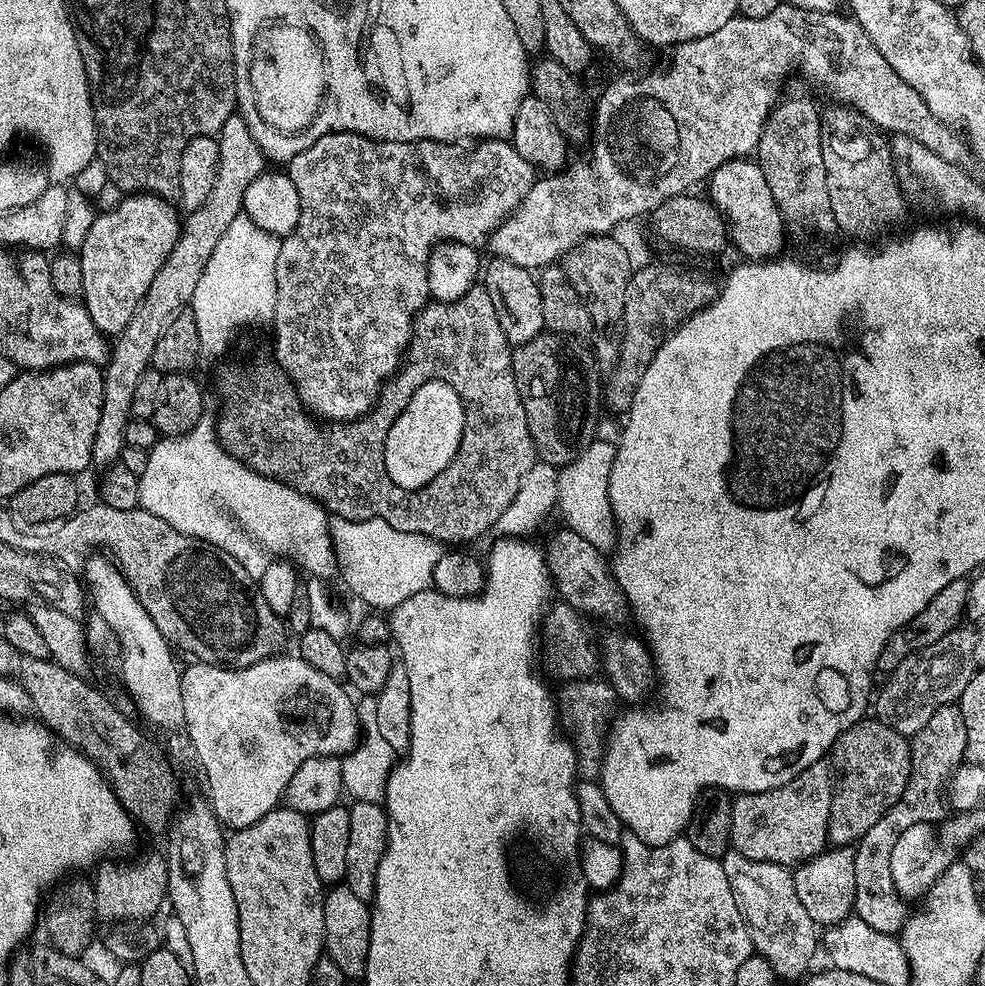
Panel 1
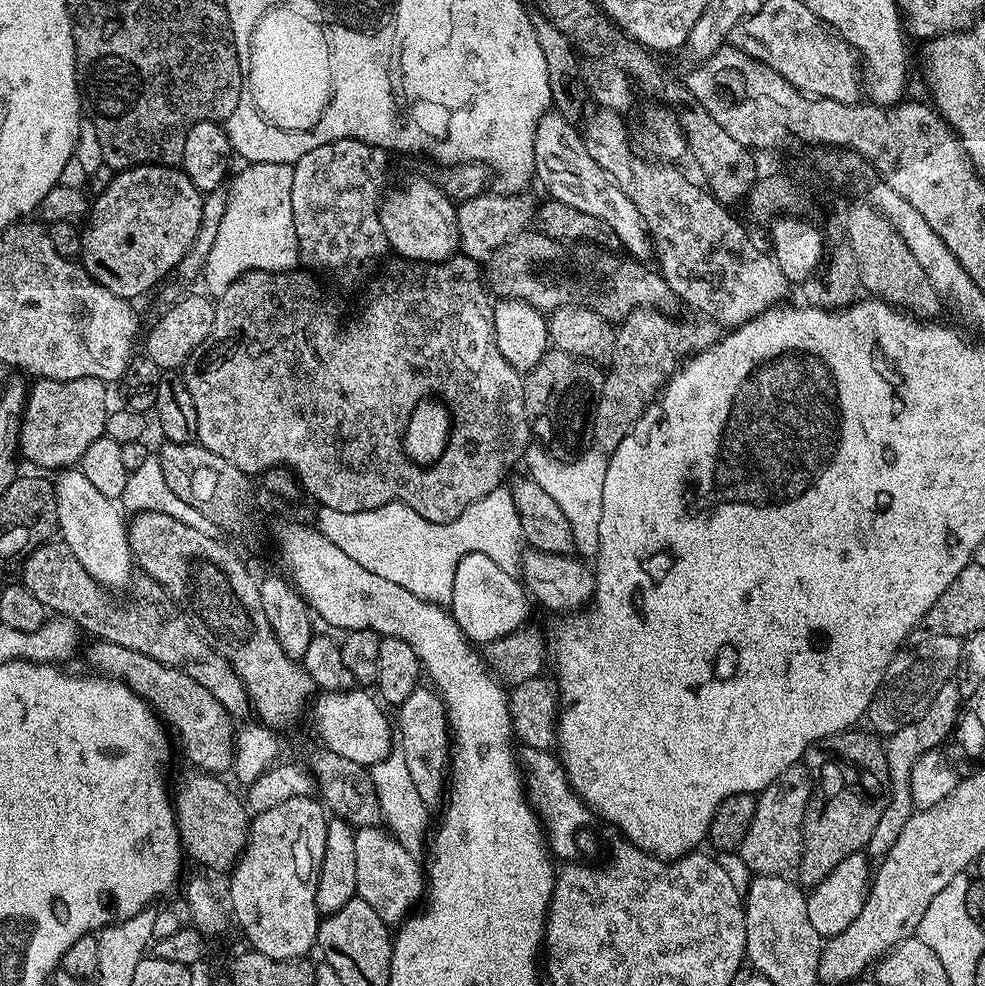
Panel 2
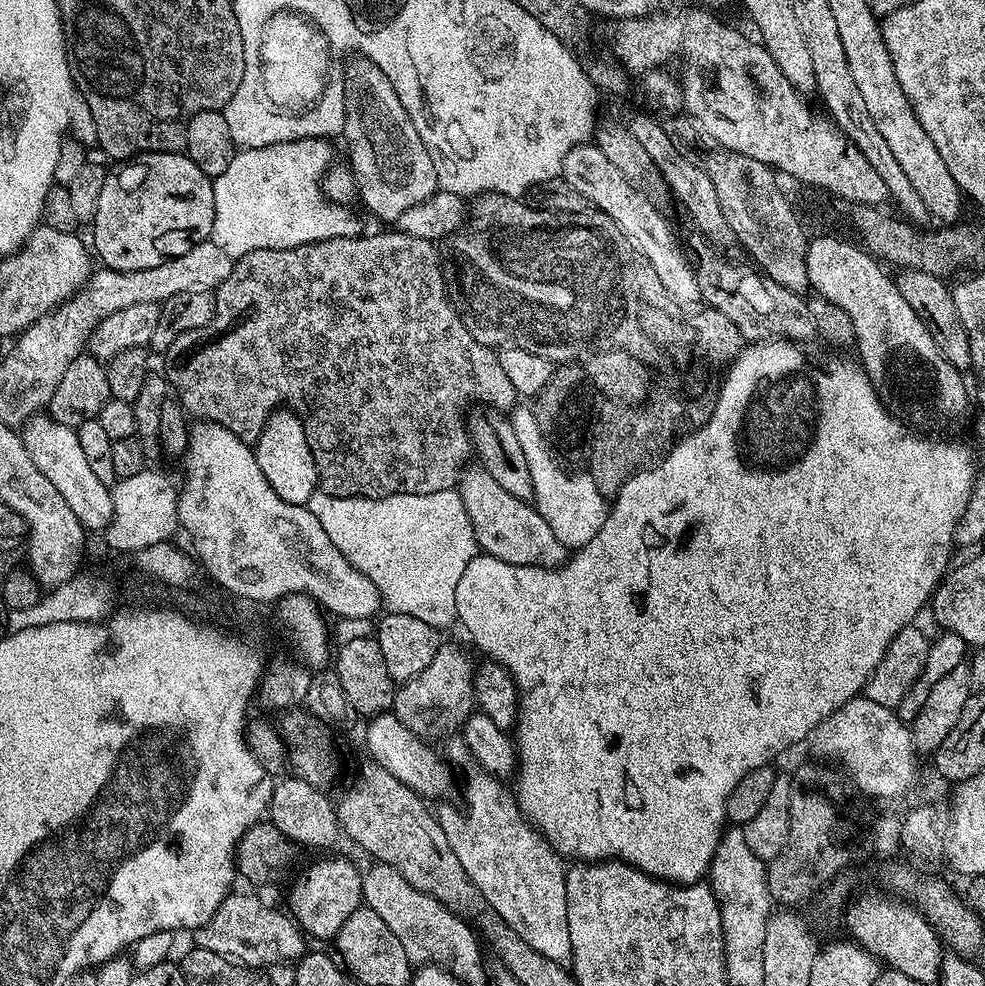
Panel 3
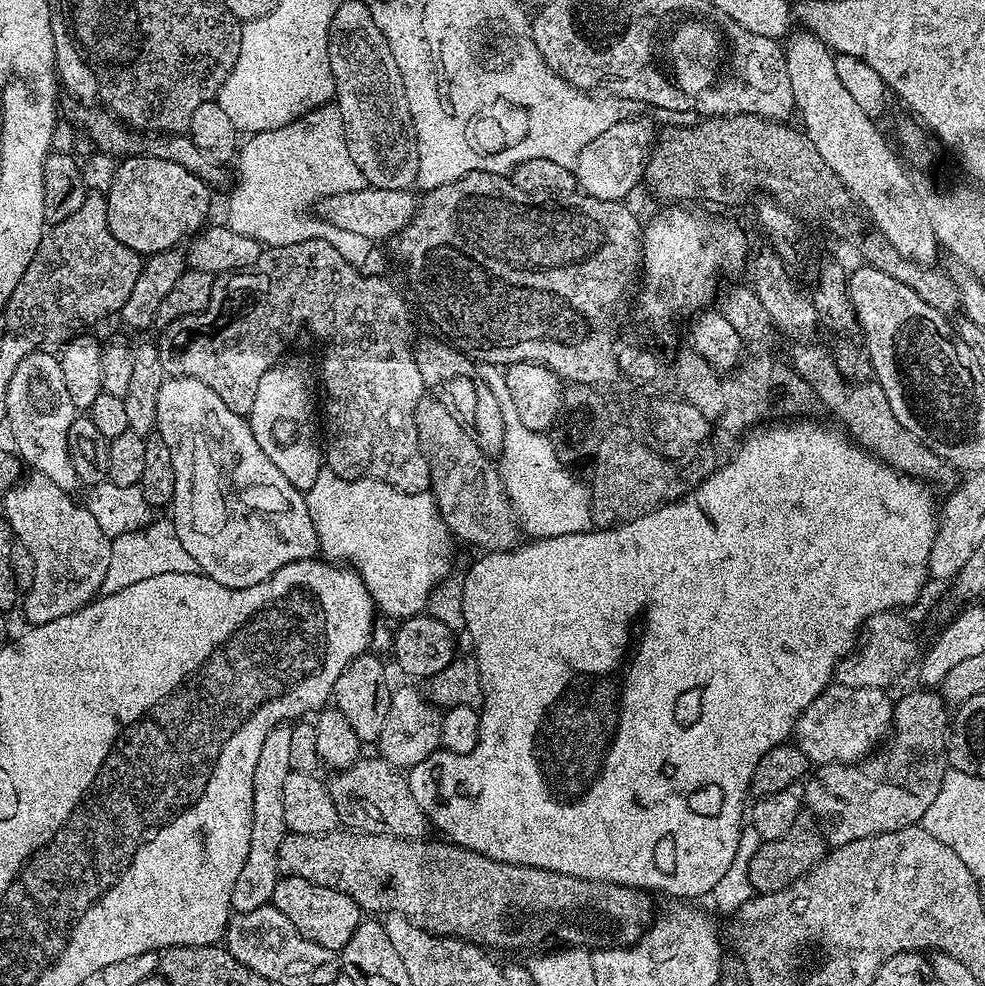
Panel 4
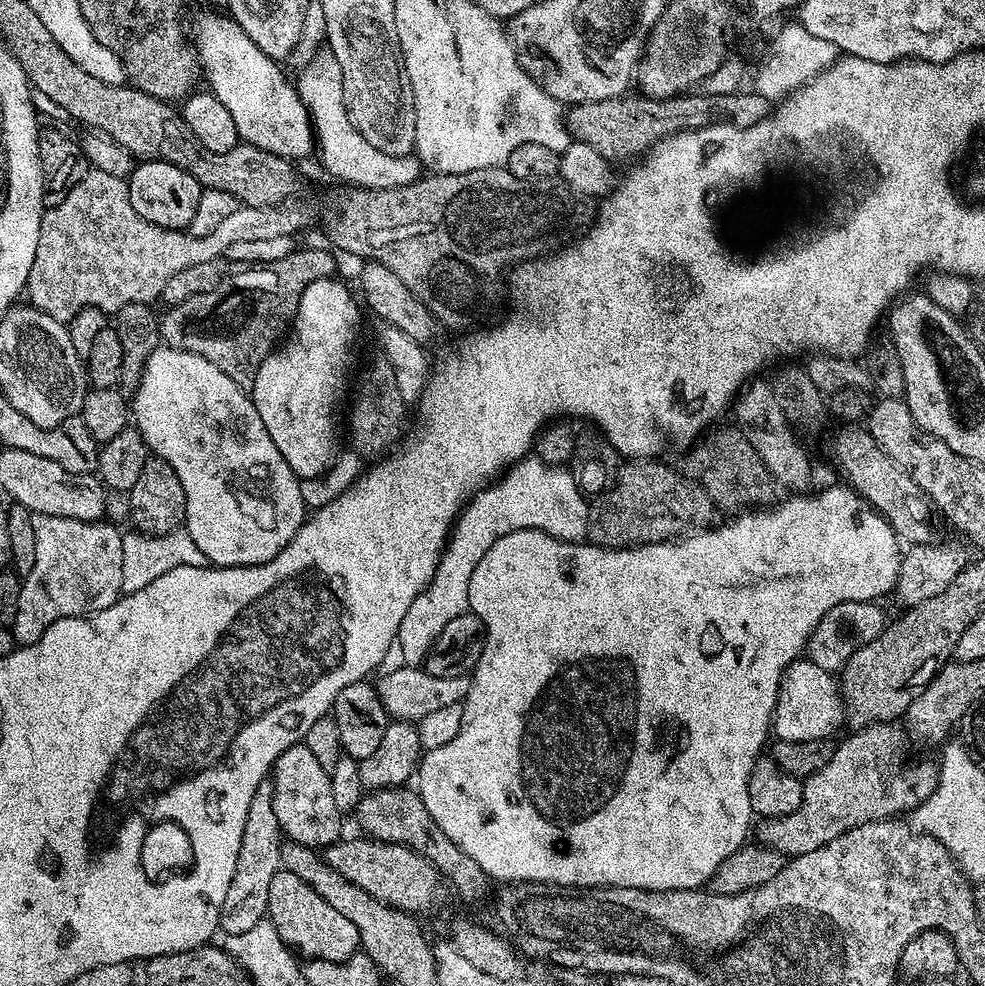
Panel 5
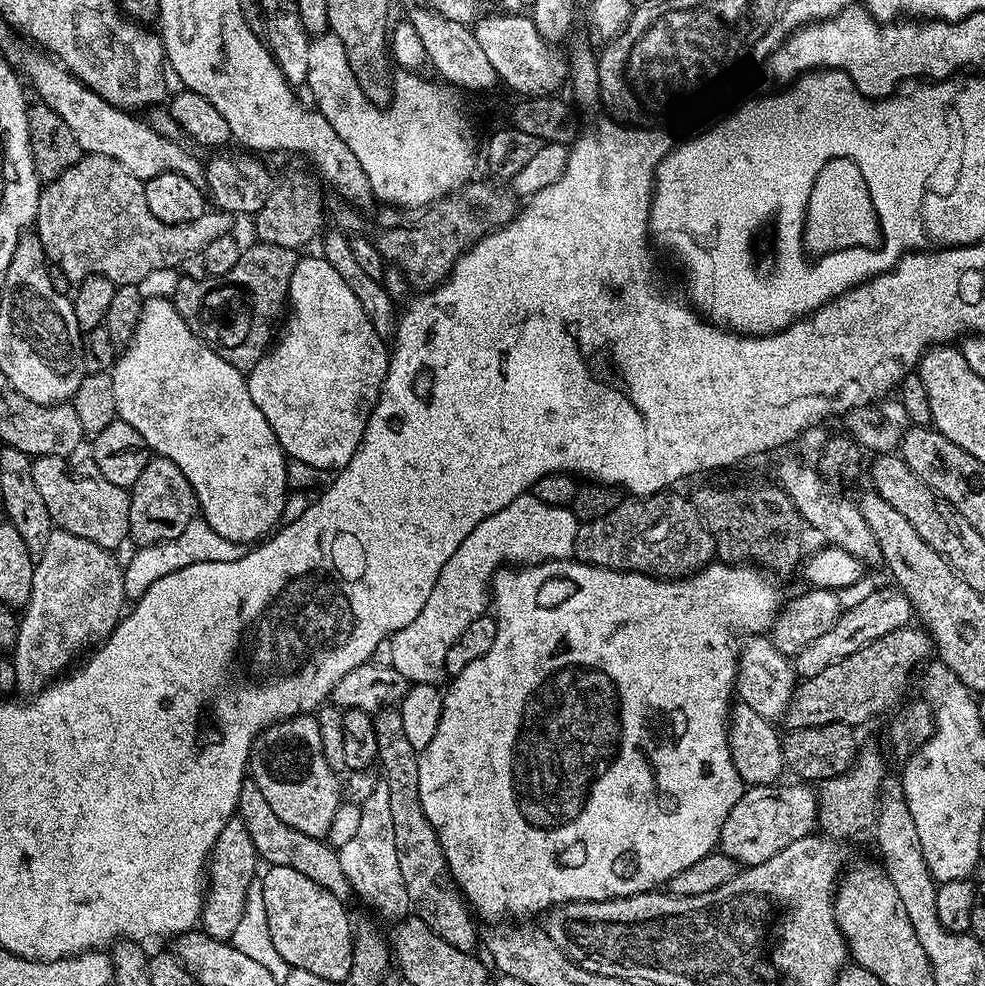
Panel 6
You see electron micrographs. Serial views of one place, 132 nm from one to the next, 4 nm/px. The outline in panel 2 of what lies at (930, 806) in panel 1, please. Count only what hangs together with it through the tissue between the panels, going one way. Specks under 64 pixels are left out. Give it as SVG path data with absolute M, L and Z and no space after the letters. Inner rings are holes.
M915 720L910 722L910 726L902 726L902 730L891 733L887 737L884 757L888 763L890 795L882 818L878 818L878 826L874 826L874 834L870 834L870 842L866 849L869 857L884 857L890 850L890 846L894 846L894 838L898 838L902 826L911 818L914 805L910 790L910 774L914 770L914 762L918 762L922 754L937 751L948 740L948 737L944 735L944 728L948 728L948 724L928 724L928 720L924 720L924 724L919 724Z

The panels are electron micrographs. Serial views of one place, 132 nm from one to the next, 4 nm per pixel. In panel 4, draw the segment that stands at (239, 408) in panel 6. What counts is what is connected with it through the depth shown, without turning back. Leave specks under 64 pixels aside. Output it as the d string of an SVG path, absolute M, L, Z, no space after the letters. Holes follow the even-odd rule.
M189 376L165 378L157 396L155 431L162 438L162 442L166 442L166 446L170 450L170 462L174 462L174 498L170 505L170 511L172 511L170 519L174 530L178 530L178 538L182 542L182 547L190 553L190 558L194 558L197 569L203 575L227 588L249 588L258 586L258 582L266 582L266 578L270 578L278 570L282 570L282 566L290 566L290 562L310 560L317 555L316 531L314 522L310 522L310 510L304 501L305 493L290 486L289 480L282 475L282 470L278 470L278 466L274 466L274 462L270 462L270 458L266 458L262 446L258 446L258 438L254 438L247 419L234 414L234 410L230 410L230 406L226 406L226 402L222 402L222 398L218 398L218 394L206 382L200 382L198 378Z

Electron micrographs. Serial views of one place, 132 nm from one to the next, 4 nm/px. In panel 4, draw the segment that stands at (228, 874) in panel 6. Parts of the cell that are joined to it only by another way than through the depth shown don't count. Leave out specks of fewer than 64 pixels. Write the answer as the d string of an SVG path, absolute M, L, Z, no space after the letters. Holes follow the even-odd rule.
M291 723L276 724L263 739L261 753L255 758L254 774L251 775L254 790L252 791L253 822L251 830L250 852L246 862L243 863L242 871L234 884L231 894L232 909L235 913L249 913L251 910L260 909L271 903L274 887L280 877L277 866L278 848L282 838L287 836L285 826L286 816L283 813L285 802L283 801L283 787L286 778L293 771L290 764Z

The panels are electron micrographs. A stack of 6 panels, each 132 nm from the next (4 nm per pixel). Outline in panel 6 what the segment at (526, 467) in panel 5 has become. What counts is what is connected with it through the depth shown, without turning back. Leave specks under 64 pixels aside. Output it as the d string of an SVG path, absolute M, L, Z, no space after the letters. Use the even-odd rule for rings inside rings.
M525 494L514 498L510 506L498 510L498 514L490 514L470 534L466 534L466 539L462 541L462 546L450 554L450 562L442 566L442 574L438 574L438 582L434 582L434 590L430 590L430 598L426 598L426 606L410 622L410 626L402 626L390 638L387 645L390 667L398 670L402 678L406 678L409 685L414 684L434 684L443 685L446 680L444 663L446 653L450 646L462 638L462 630L474 622L474 618L485 615L490 608L490 589L492 587L492 577L495 576L497 568L501 566L523 566L525 564L545 564L548 560L566 560L576 551L576 539L581 521L577 520L571 507L559 508L558 506L547 504L534 495Z

